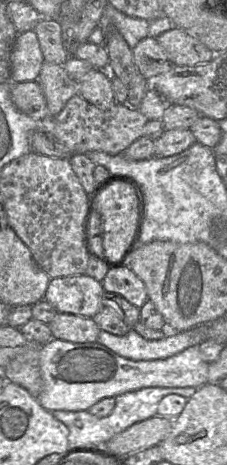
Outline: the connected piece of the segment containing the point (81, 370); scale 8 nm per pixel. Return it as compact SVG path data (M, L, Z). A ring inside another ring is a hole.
M56 338L41 346L39 358L43 379L43 390L38 400L48 411L84 411L104 398L116 397L147 387L194 387L200 388L208 383L208 362L201 357L199 346L191 346L184 351L166 359L133 361L123 358L106 346L98 343L72 343Z

